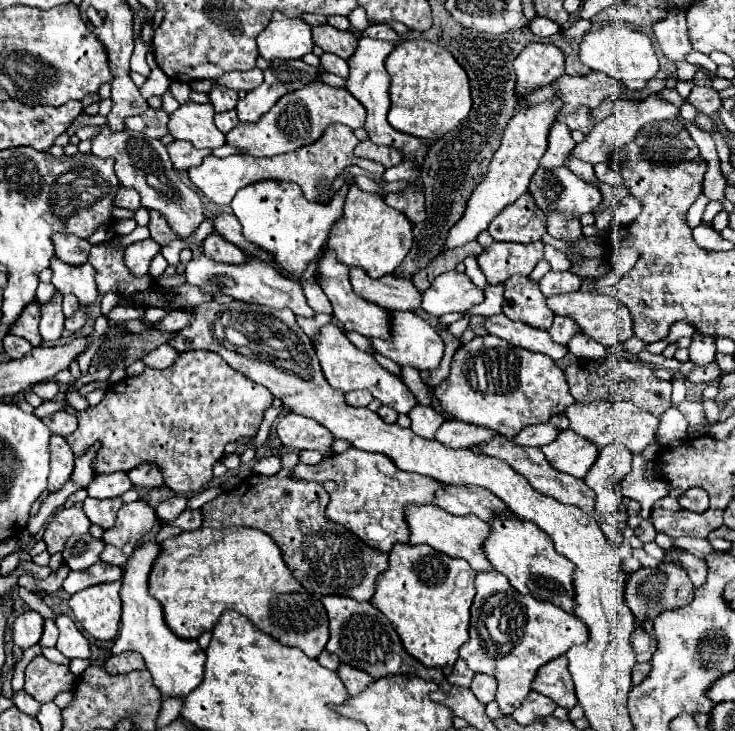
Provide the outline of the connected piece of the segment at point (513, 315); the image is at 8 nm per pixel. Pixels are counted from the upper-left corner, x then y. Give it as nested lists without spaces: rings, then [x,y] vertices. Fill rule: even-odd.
[[[512,276],[504,282],[504,288],[502,312],[510,320],[524,322],[532,328],[550,328],[554,314],[546,306],[546,298],[542,296],[538,284],[534,284],[528,276]]]

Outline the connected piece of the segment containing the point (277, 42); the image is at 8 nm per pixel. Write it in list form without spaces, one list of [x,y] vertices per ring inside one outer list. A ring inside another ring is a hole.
[[[272,14],[270,24],[258,34],[258,52],[264,60],[292,60],[312,52],[312,32],[300,18]]]

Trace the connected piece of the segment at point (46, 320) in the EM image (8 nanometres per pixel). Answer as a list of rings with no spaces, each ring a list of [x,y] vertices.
[[[62,294],[54,296],[48,304],[40,306],[42,320],[40,320],[40,336],[46,342],[54,342],[64,332],[64,314],[62,314]]]

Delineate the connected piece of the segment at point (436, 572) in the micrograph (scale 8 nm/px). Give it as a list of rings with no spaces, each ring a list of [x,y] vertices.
[[[396,544],[390,550],[390,564],[376,580],[372,604],[392,622],[404,650],[424,666],[436,666],[444,674],[452,672],[458,648],[468,640],[470,604],[476,572],[462,558],[450,558],[430,546]]]

